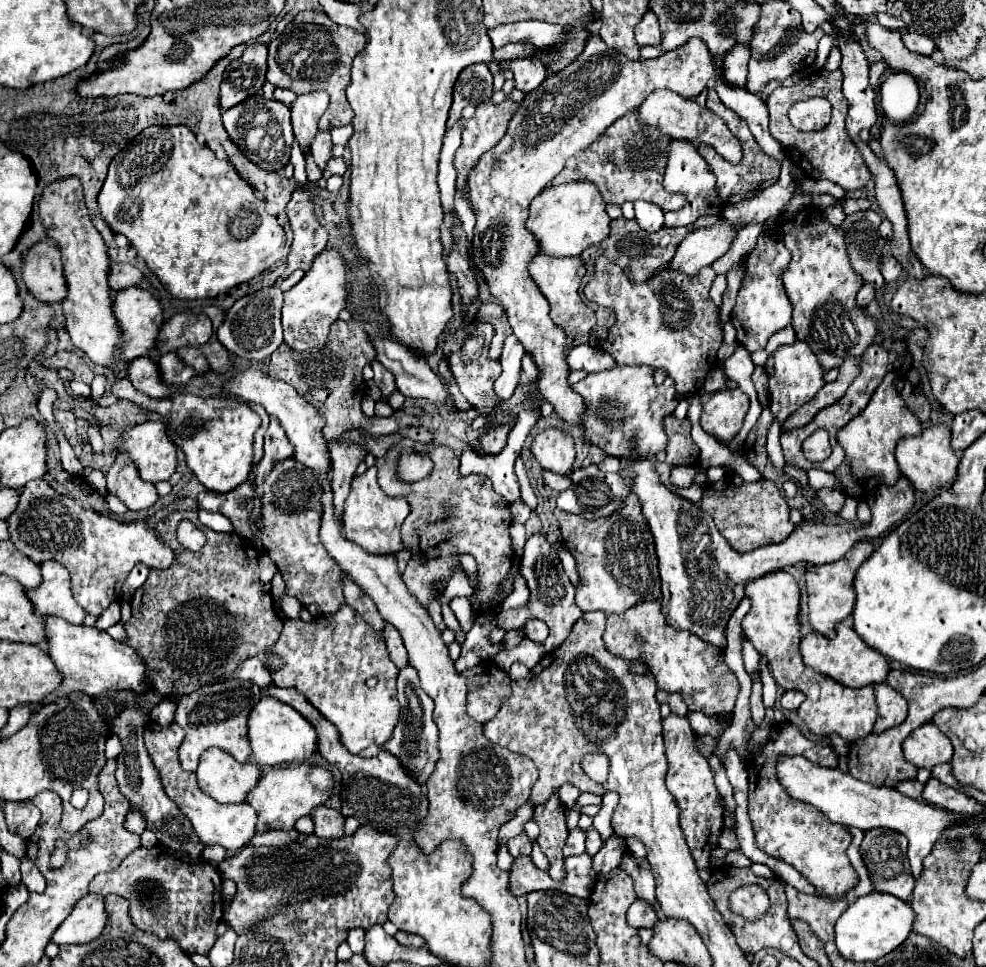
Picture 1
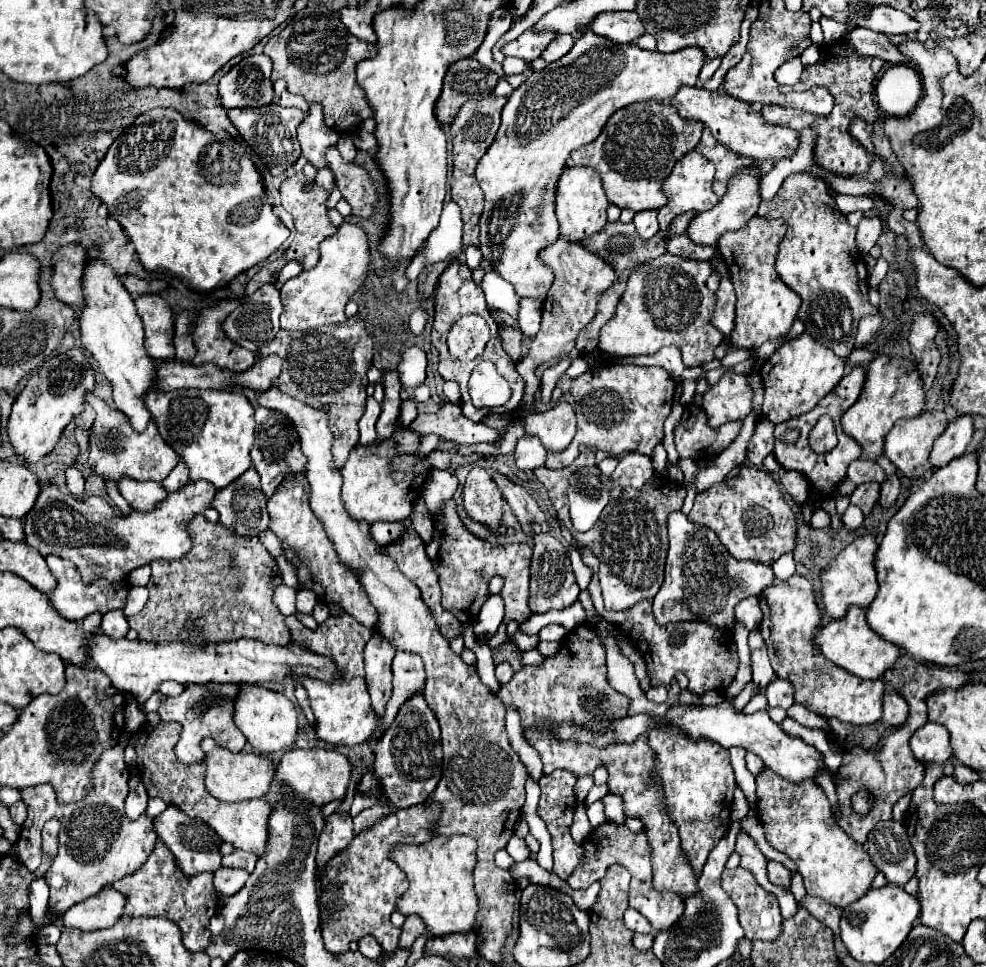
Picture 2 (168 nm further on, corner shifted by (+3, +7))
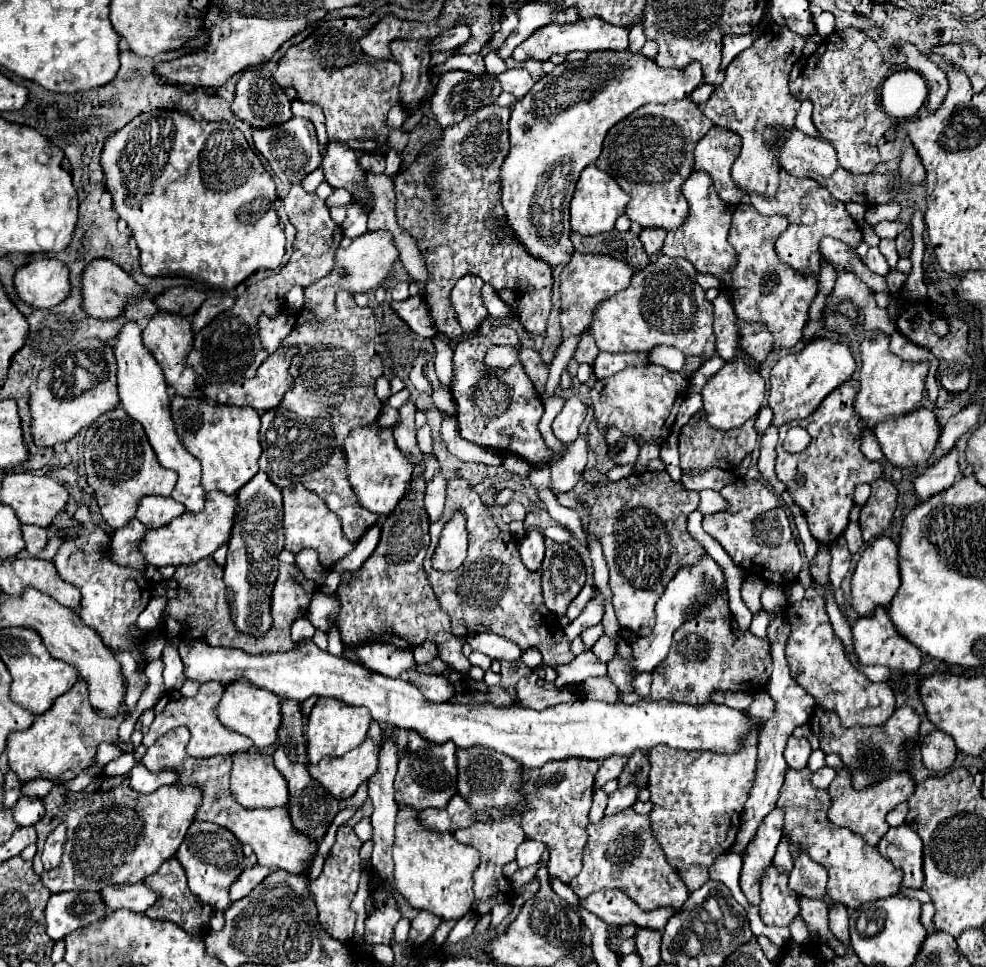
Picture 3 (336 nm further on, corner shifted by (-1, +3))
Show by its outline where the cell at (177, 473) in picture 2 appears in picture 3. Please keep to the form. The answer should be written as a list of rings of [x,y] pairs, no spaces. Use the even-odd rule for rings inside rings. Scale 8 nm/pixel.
[[[127,322],[123,326],[123,330],[119,332],[119,340],[115,346],[115,358],[117,358],[117,388],[119,388],[119,396],[121,396],[121,406],[133,420],[143,424],[145,434],[157,454],[159,464],[163,468],[171,468],[179,474],[179,480],[175,484],[171,498],[181,502],[189,512],[201,512],[201,508],[205,508],[205,490],[201,488],[201,464],[181,444],[181,440],[177,436],[175,422],[171,418],[171,408],[169,408],[171,400],[167,394],[165,376],[163,376],[157,360],[153,360],[153,356],[149,356],[149,350],[143,348],[141,328],[135,322]]]

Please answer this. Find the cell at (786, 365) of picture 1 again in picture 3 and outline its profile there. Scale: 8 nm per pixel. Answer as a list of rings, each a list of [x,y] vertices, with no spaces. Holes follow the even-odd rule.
[[[817,338],[809,342],[801,352],[797,354],[785,354],[771,370],[771,388],[769,388],[769,408],[773,410],[773,426],[783,426],[793,420],[807,418],[821,402],[823,398],[847,382],[851,374],[855,372],[857,364],[855,358],[845,342],[833,342],[825,338]]]

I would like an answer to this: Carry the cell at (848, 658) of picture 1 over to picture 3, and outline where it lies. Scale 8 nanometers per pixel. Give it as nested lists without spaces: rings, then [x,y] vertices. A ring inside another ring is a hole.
[[[877,608],[875,616],[859,618],[853,624],[853,642],[855,652],[861,660],[861,664],[881,664],[887,668],[905,668],[907,674],[915,674],[923,664],[923,654],[919,648],[915,648],[907,638],[903,638],[897,628],[893,626],[887,608]]]

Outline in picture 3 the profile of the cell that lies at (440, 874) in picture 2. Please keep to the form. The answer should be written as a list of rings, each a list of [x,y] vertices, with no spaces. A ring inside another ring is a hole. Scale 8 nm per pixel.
[[[399,806],[397,840],[393,848],[395,886],[419,910],[433,912],[443,920],[463,918],[473,904],[473,872],[479,866],[479,852],[455,840],[451,832],[423,828],[419,810]]]

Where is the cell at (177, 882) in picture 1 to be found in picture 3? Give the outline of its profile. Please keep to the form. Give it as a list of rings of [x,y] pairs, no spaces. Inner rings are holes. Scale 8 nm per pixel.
[[[177,858],[167,860],[153,876],[145,878],[145,884],[149,884],[149,888],[153,888],[155,892],[161,892],[161,900],[157,900],[157,904],[145,912],[149,918],[175,922],[181,928],[185,928],[185,932],[189,932],[193,936],[205,936],[209,932],[209,918],[213,914],[213,908],[209,908],[209,904],[201,904],[197,900],[197,896],[189,890],[185,870]]]

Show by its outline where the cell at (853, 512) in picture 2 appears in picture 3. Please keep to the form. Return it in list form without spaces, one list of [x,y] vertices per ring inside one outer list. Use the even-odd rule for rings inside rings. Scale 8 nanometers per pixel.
[[[851,522],[845,530],[845,540],[847,540],[847,546],[851,550],[851,554],[857,554],[863,546],[863,538],[861,538],[861,528],[857,522]]]

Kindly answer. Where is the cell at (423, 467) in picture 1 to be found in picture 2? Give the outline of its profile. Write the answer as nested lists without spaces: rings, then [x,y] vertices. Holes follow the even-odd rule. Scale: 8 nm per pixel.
[[[405,429],[395,431],[391,438],[383,440],[381,444],[371,446],[355,446],[349,454],[345,466],[341,468],[343,474],[343,488],[341,500],[345,504],[347,514],[353,520],[363,522],[397,522],[407,518],[413,512],[415,500],[419,496],[419,486],[427,478],[427,468],[413,468],[409,472],[391,472],[389,462],[393,456],[401,454],[417,455],[417,442],[419,434],[413,430]]]

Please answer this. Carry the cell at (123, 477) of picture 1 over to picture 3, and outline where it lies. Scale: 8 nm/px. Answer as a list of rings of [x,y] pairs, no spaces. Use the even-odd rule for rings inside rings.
[[[145,496],[137,508],[137,518],[147,526],[147,528],[161,528],[167,526],[173,518],[185,514],[185,506],[175,502],[173,498],[163,498],[163,496]]]

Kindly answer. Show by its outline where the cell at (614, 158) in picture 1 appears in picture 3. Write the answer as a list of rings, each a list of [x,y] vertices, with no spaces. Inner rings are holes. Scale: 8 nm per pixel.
[[[689,98],[677,100],[677,102],[667,102],[667,104],[645,104],[621,122],[617,122],[603,144],[603,152],[597,160],[597,166],[613,176],[617,184],[631,194],[631,202],[627,206],[627,216],[633,222],[639,222],[641,228],[663,228],[663,230],[673,230],[679,228],[687,214],[689,214],[689,204],[685,196],[681,194],[681,184],[689,178],[693,172],[693,150],[697,142],[709,132],[711,120],[701,112],[697,104],[693,104]]]

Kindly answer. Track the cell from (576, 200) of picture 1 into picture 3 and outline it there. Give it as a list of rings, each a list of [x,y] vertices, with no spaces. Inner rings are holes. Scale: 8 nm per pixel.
[[[589,166],[581,172],[573,200],[571,200],[571,228],[581,236],[595,236],[615,228],[615,220],[625,214],[631,196],[621,190],[621,186],[597,166]]]

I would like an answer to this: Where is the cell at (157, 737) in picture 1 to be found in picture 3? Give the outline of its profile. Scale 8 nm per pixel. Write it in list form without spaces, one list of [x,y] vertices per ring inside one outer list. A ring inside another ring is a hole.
[[[185,726],[169,730],[153,748],[147,748],[143,756],[143,766],[151,772],[163,770],[163,768],[177,768],[179,770],[179,784],[197,784],[203,788],[203,804],[197,810],[197,820],[217,822],[223,828],[229,828],[241,844],[249,844],[257,856],[257,862],[261,866],[267,866],[271,870],[285,870],[289,874],[301,874],[305,868],[309,870],[317,852],[319,842],[305,836],[303,832],[297,832],[293,828],[291,816],[287,808],[259,808],[259,810],[247,810],[231,796],[229,790],[229,774],[231,774],[231,756],[213,756],[205,760],[197,760],[185,752],[185,746],[189,742],[189,730]]]

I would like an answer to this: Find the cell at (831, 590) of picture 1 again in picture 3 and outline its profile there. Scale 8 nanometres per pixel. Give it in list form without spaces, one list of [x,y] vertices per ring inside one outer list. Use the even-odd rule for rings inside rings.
[[[879,536],[873,540],[867,550],[863,552],[861,560],[857,562],[853,580],[851,580],[851,594],[853,594],[853,606],[859,612],[859,616],[873,616],[877,606],[887,608],[901,584],[899,574],[899,548],[889,536]]]

